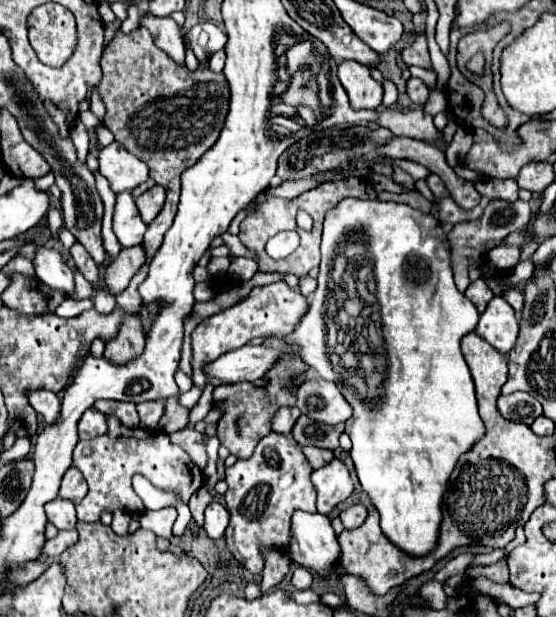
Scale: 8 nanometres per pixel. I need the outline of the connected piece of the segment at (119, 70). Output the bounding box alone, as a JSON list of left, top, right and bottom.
[97,27,229,259]

